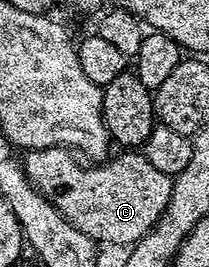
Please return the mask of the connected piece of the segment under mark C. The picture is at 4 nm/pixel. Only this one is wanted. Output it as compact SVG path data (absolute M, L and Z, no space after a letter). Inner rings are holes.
M50 146L44 150L29 150L22 155L21 161L27 179L32 182L49 201L85 236L89 236L96 244L108 242L111 246L130 248L140 242L151 229L159 223L159 217L165 212L171 195L172 175L157 172L153 164L142 152L119 152L119 155L108 157L102 164L87 164L82 166L80 159L68 147Z

